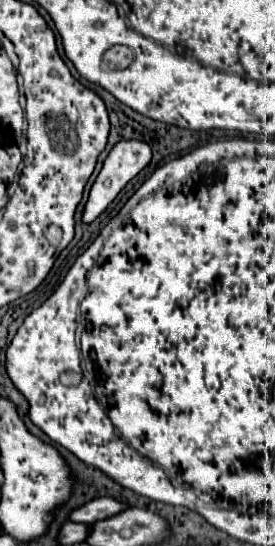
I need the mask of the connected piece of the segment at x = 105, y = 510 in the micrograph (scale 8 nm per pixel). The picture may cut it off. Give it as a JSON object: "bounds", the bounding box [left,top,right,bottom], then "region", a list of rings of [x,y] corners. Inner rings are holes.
{"bounds":[70,498,128,524],"region":[[[94,498],[92,502],[74,510],[70,514],[70,520],[84,522],[84,524],[94,524],[94,522],[106,520],[110,516],[116,516],[118,512],[124,512],[126,508],[128,508],[128,504],[120,502],[120,506],[118,506],[118,500],[114,500],[114,498]]]}

